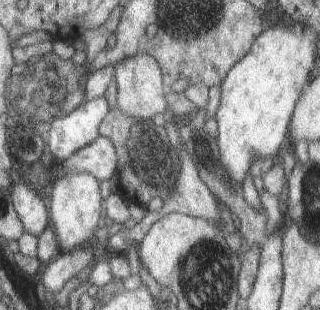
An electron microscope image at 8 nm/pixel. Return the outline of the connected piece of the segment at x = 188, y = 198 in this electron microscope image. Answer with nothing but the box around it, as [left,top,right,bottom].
[107,108,223,254]

